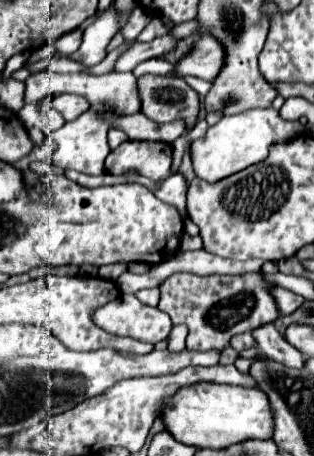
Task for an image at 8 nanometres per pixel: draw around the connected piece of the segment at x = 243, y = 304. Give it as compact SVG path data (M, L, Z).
M179 272L159 286L161 300L157 308L167 312L173 324L185 324L189 328L187 350L223 350L231 344L233 336L249 332L263 322L275 322L279 312L275 310L275 302L271 302L271 294L267 294L267 286L271 284L257 272L243 276L197 276Z

